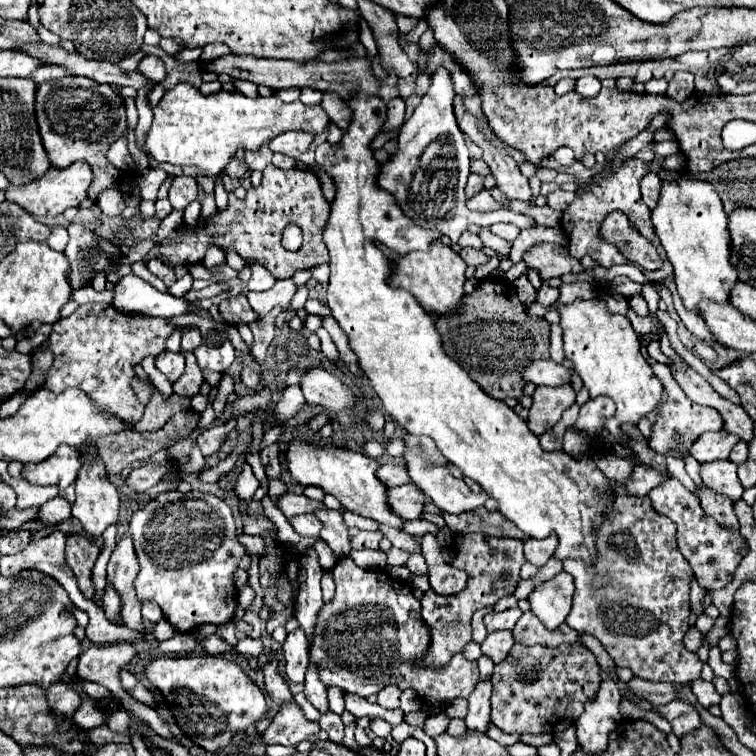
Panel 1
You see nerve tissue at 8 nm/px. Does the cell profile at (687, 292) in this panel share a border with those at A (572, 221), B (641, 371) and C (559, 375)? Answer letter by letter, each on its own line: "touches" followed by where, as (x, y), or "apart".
A: touches (655, 230)
B: apart
C: apart

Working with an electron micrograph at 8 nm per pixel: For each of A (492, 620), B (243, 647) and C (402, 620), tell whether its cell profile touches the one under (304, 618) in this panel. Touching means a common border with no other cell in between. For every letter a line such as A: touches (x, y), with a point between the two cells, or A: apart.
A: apart
B: apart
C: touches (316, 623)

